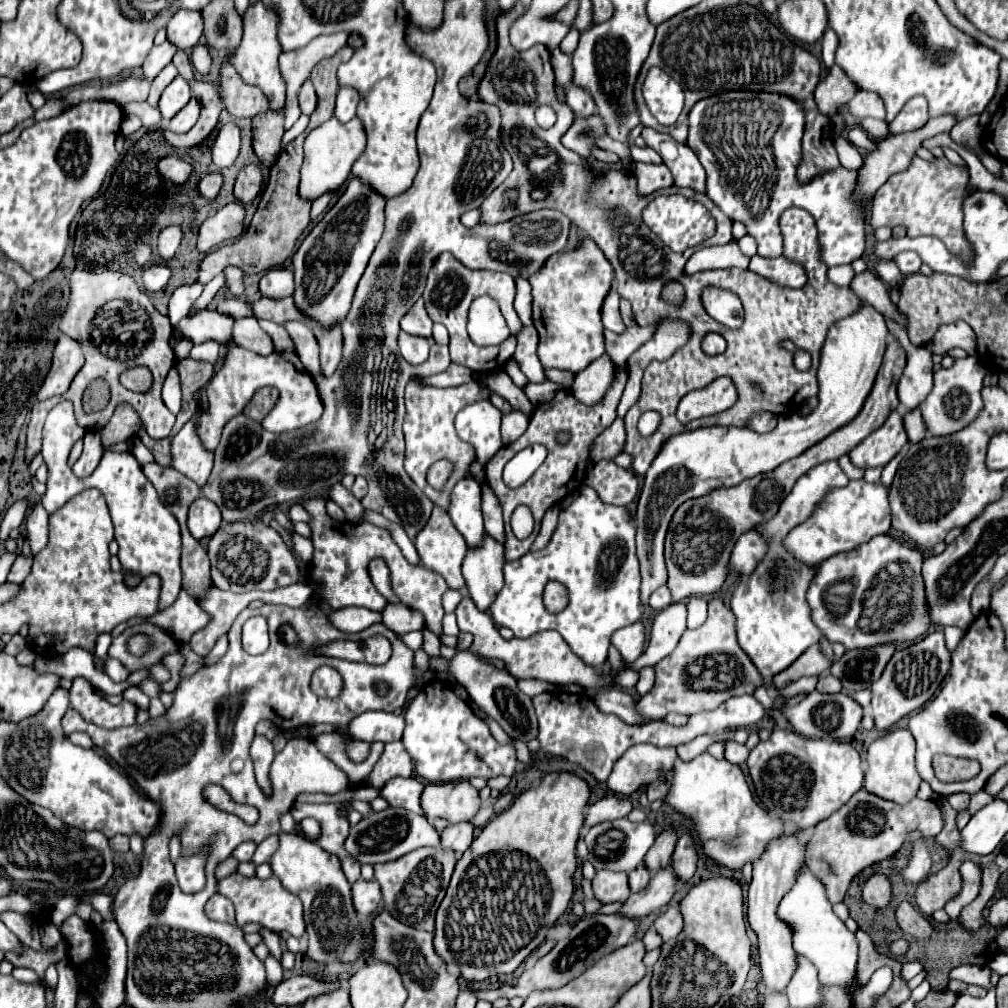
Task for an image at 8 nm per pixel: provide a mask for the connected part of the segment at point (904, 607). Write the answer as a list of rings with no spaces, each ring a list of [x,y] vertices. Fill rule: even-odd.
[[[876,536],[852,552],[844,552],[830,558],[826,564],[816,568],[816,574],[806,592],[806,600],[812,610],[812,620],[830,642],[840,642],[846,646],[846,650],[872,648],[884,642],[904,644],[916,640],[930,626],[924,600],[924,582],[920,574],[922,562],[924,558],[918,550],[912,550],[890,536]]]

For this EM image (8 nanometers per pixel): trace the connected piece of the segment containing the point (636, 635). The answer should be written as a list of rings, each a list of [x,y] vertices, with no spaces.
[[[636,622],[632,626],[616,630],[612,634],[612,644],[618,648],[618,652],[626,662],[634,662],[638,656],[644,654],[644,646],[646,646],[644,624]]]

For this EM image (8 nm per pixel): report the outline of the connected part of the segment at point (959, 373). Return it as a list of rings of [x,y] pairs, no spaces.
[[[968,356],[964,360],[956,360],[950,370],[938,370],[934,374],[934,388],[928,398],[918,406],[922,410],[922,418],[926,422],[926,430],[930,436],[948,436],[964,430],[964,426],[972,424],[978,418],[984,402],[980,398],[982,378],[986,368],[980,364],[976,356]]]

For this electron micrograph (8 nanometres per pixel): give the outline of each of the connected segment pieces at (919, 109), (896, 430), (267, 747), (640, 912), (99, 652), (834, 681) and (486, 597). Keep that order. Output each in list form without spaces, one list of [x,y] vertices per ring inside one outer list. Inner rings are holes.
[[[914,96],[906,102],[904,110],[890,122],[890,134],[900,134],[922,127],[928,120],[928,106],[924,102],[924,96]]]
[[[892,412],[888,420],[868,438],[864,438],[864,442],[860,442],[860,446],[856,446],[856,450],[852,450],[848,456],[858,468],[878,468],[886,466],[904,444],[908,444],[908,436],[904,432],[902,416]]]
[[[254,736],[252,740],[252,748],[250,748],[250,756],[254,762],[254,772],[256,772],[256,780],[260,784],[260,788],[270,794],[270,782],[268,782],[268,768],[272,764],[274,758],[274,748],[272,742],[266,736]]]
[[[668,864],[664,870],[658,870],[656,874],[652,874],[648,886],[642,892],[632,894],[620,912],[634,920],[644,918],[650,912],[664,908],[676,894],[678,886],[680,886],[680,878],[676,878],[676,872]]]
[[[102,633],[97,637],[95,656],[99,658],[106,658],[108,648],[112,643],[112,636],[110,633]]]
[[[824,674],[820,676],[820,682],[816,686],[818,692],[842,692],[842,686],[840,686],[840,678],[832,678],[832,674]]]
[[[490,536],[484,538],[480,548],[468,550],[462,564],[462,574],[468,586],[468,594],[478,610],[488,610],[488,606],[492,606],[496,600],[496,594],[502,590],[504,564],[504,546]]]

